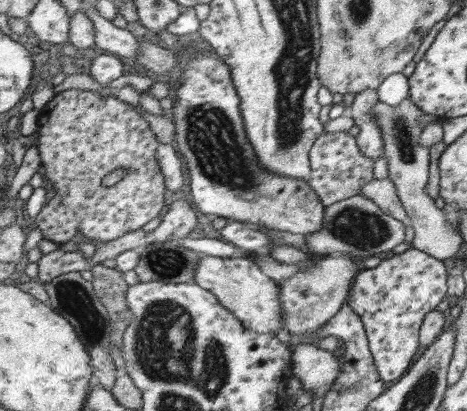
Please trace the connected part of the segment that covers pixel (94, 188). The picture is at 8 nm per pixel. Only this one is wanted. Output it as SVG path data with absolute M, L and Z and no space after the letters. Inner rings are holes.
M69 89L56 94L51 103L48 103L41 109L37 121L37 133L39 135L38 149L42 159L42 165L45 169L45 175L54 188L54 196L47 202L35 218L35 226L42 231L44 237L48 240L60 243L69 243L71 239L75 239L77 235L83 235L92 241L101 241L103 243L128 236L131 232L139 232L141 227L145 227L151 219L155 219L165 208L165 191L167 191L166 179L162 172L161 166L157 161L157 147L159 147L159 139L156 138L155 132L150 126L150 121L143 119L139 113L135 111L133 105L117 99L115 92L109 96L99 95L99 91ZM115 169L128 169L127 174L112 186L103 185L103 179L115 171Z

